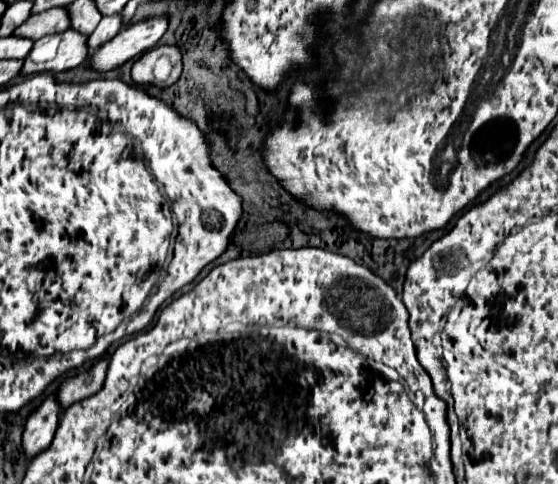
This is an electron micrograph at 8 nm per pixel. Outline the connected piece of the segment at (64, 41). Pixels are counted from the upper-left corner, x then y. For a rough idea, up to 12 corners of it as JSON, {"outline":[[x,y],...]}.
{"outline":[[68,29],[52,61],[24,59],[20,75],[62,73],[88,57],[86,35]]}

